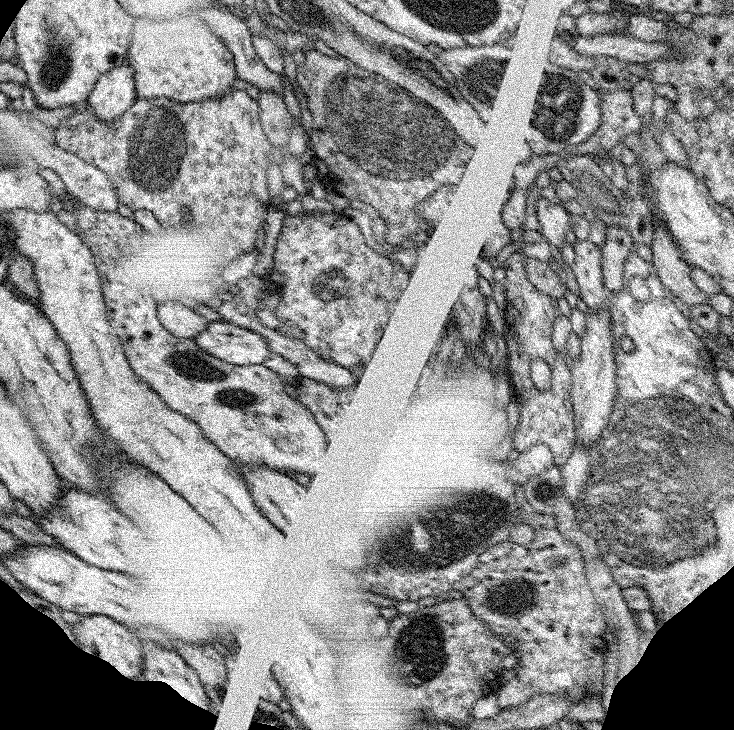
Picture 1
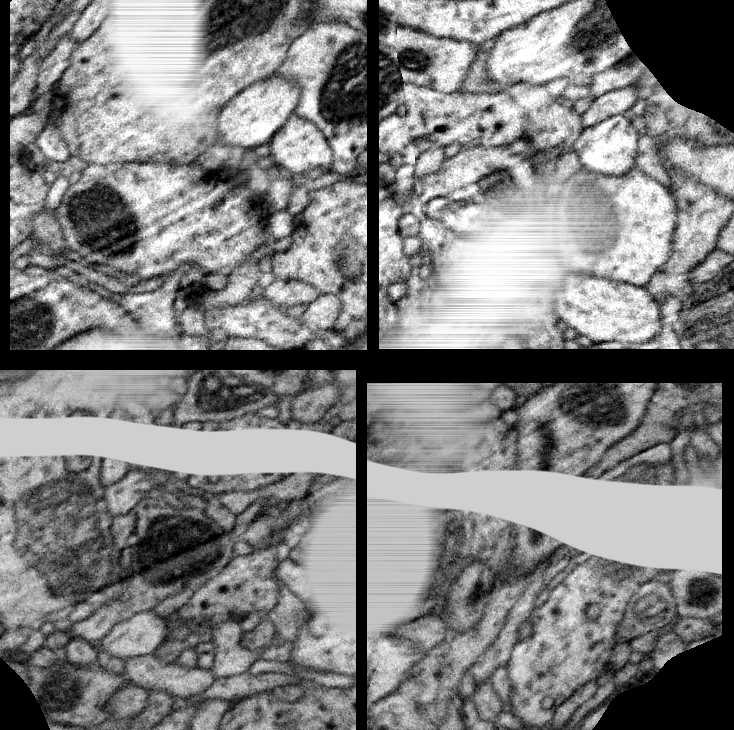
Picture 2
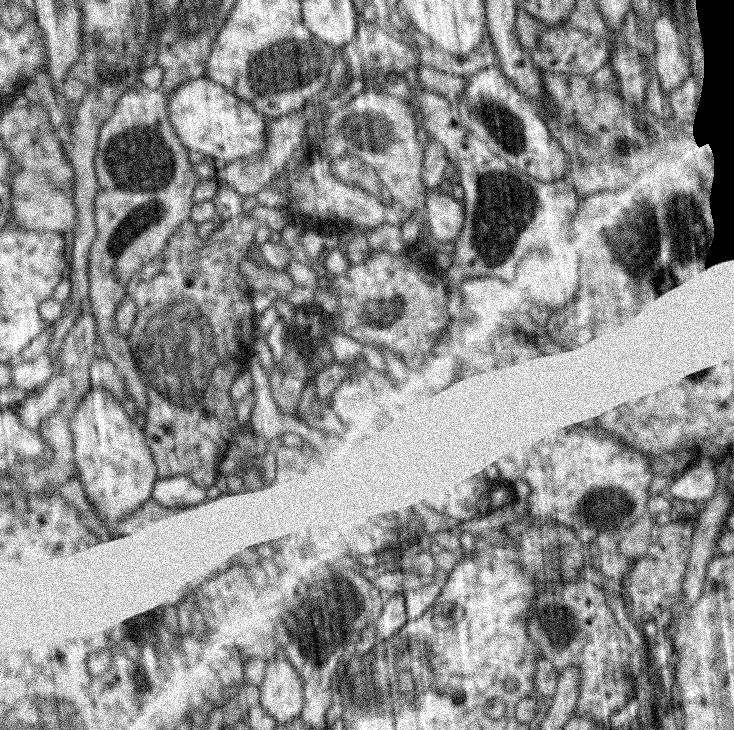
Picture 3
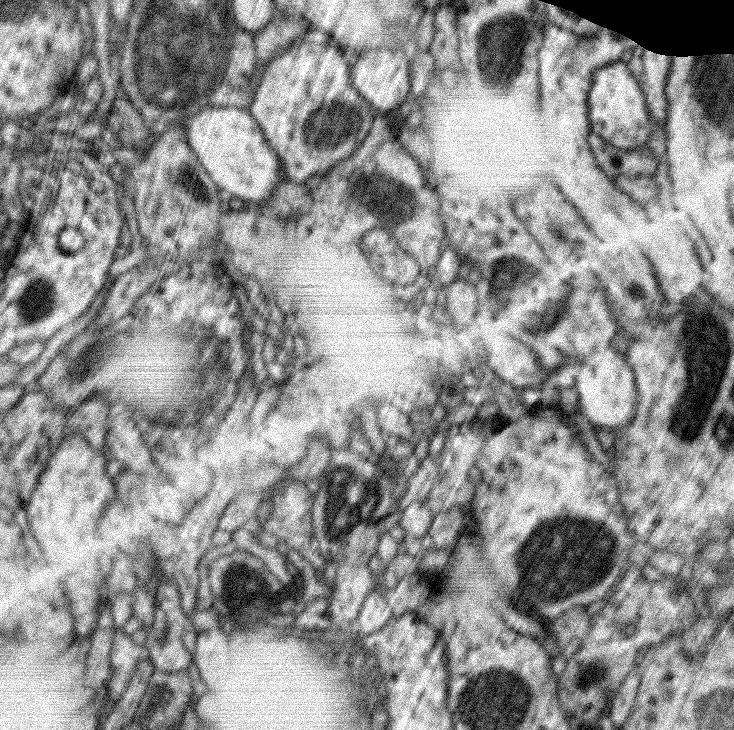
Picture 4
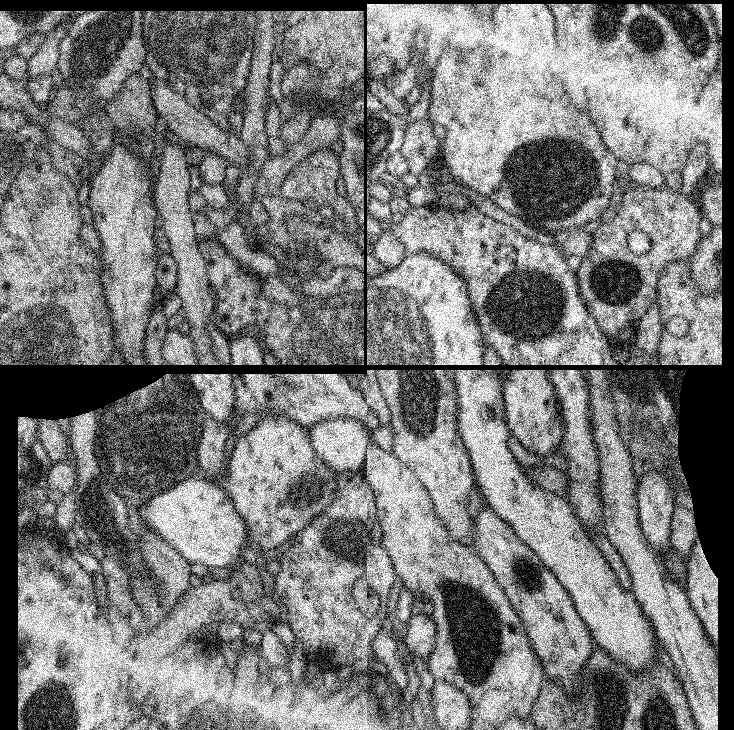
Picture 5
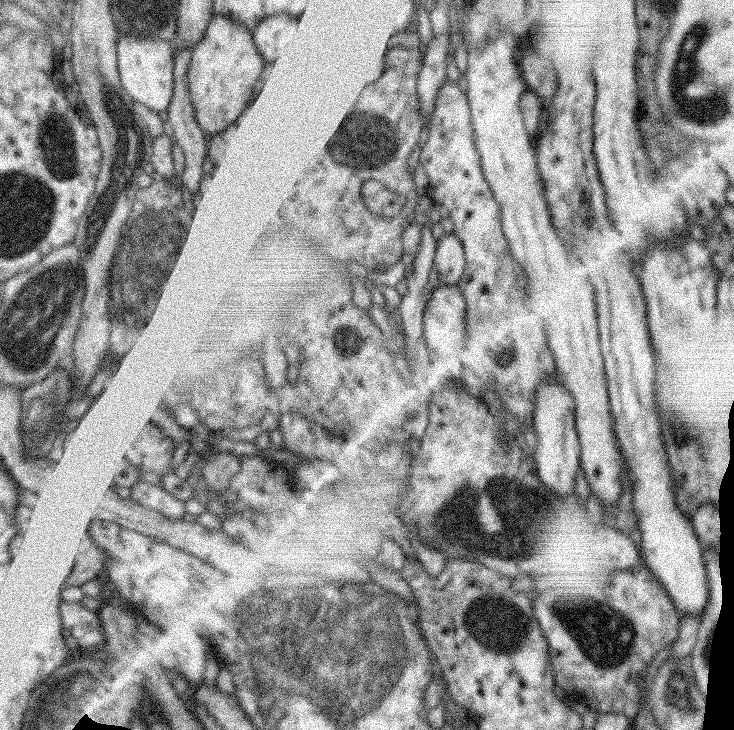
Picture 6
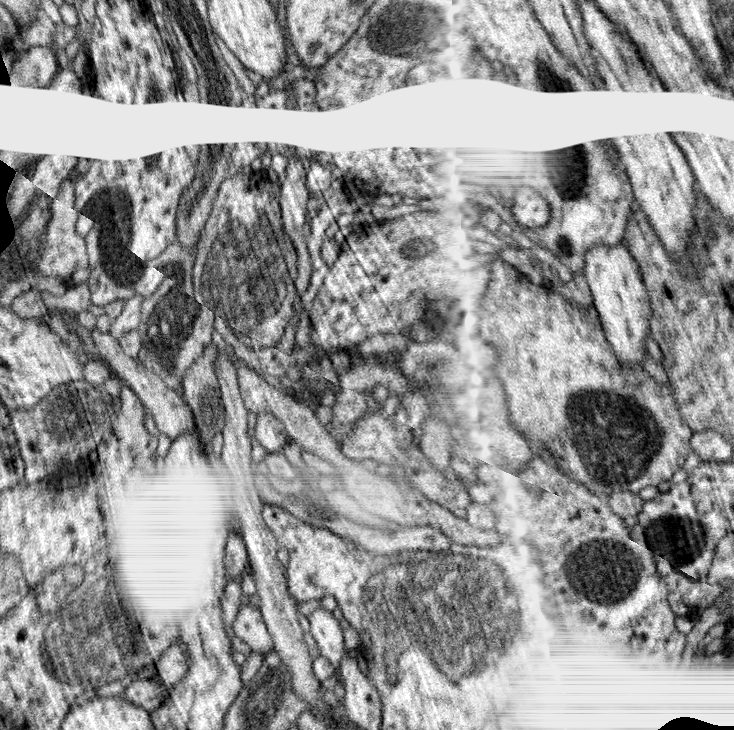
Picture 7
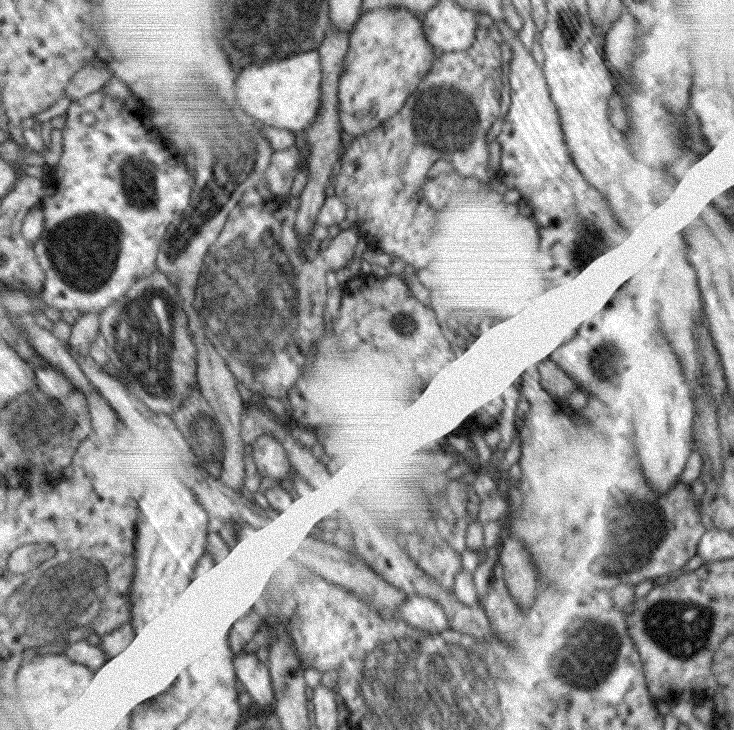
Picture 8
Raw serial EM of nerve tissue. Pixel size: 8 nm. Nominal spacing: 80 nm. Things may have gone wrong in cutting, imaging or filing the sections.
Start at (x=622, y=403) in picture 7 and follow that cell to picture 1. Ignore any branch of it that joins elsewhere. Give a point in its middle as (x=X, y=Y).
(x=443, y=510)

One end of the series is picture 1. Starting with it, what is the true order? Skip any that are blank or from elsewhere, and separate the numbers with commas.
1, 6, 8, 7, 5, 4, 2, 3

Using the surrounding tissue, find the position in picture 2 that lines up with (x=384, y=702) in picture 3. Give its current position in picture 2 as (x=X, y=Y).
(x=48, y=562)

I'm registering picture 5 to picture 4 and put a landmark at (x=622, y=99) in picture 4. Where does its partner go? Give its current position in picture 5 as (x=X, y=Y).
(x=538, y=388)

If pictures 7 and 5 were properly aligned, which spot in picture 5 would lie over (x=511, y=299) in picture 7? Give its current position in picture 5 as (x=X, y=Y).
(x=452, y=85)

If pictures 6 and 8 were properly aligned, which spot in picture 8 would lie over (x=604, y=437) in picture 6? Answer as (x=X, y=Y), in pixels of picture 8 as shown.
(x=717, y=445)

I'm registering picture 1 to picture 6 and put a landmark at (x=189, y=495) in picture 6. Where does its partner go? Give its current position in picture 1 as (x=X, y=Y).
(x=565, y=281)

